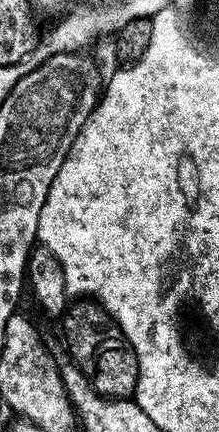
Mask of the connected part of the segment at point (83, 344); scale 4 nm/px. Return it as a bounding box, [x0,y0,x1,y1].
[60,300,138,398]

